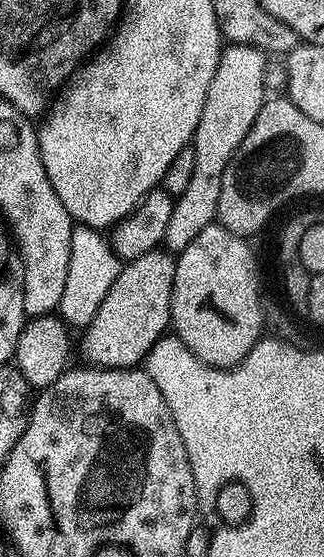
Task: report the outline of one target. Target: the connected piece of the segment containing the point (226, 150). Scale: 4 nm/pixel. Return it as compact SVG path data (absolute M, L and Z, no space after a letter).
M227 44L222 47L217 72L213 72L213 80L209 80L205 108L201 108L201 120L195 129L193 176L189 188L185 188L173 204L173 216L165 239L168 251L189 248L189 244L216 221L221 200L221 176L225 176L225 168L229 160L233 160L241 140L249 136L249 128L253 128L253 120L257 120L257 112L261 112L265 101L263 85L267 82L267 62L268 55L252 46Z

